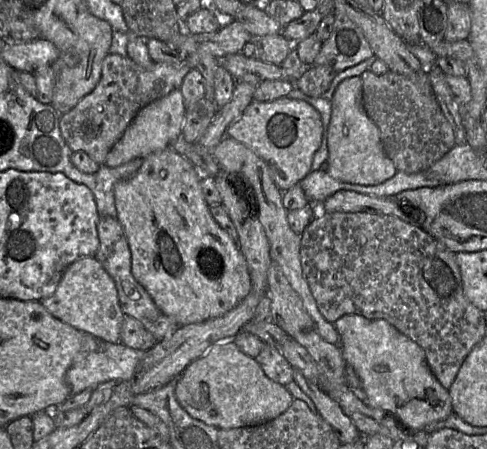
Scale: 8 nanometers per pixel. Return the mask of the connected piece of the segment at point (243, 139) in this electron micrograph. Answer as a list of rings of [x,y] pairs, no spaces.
[[[287,97],[267,102],[252,101],[227,130],[227,136],[244,144],[267,164],[281,191],[287,191],[311,172],[322,135],[320,113],[303,100]]]

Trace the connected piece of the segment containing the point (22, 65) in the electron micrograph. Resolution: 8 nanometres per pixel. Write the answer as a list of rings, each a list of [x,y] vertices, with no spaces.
[[[44,38],[27,42],[8,40],[1,56],[15,70],[33,73],[40,67],[51,66],[58,58],[59,50]]]

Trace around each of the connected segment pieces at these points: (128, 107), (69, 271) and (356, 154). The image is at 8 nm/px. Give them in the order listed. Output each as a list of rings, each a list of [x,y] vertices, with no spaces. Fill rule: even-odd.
[[[108,53],[102,62],[101,79],[95,89],[61,115],[59,126],[63,139],[72,151],[84,151],[99,165],[103,165],[108,152],[140,109],[180,88],[192,68],[185,60],[180,64],[156,62],[152,69],[146,69],[128,56]]]
[[[94,256],[82,257],[71,263],[64,271],[55,292],[40,302],[51,315],[75,329],[101,342],[120,343],[124,313],[115,282]]]
[[[360,76],[342,81],[334,94],[328,129],[329,169],[326,173],[342,182],[377,185],[393,177],[397,169],[383,149],[379,128],[366,114],[362,96]]]

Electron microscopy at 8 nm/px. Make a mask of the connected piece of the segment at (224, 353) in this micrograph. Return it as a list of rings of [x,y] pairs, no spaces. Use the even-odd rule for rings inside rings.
[[[232,341],[214,344],[178,376],[175,396],[193,418],[217,429],[251,427],[283,414],[294,397],[286,386],[269,379],[256,358],[244,354]]]

